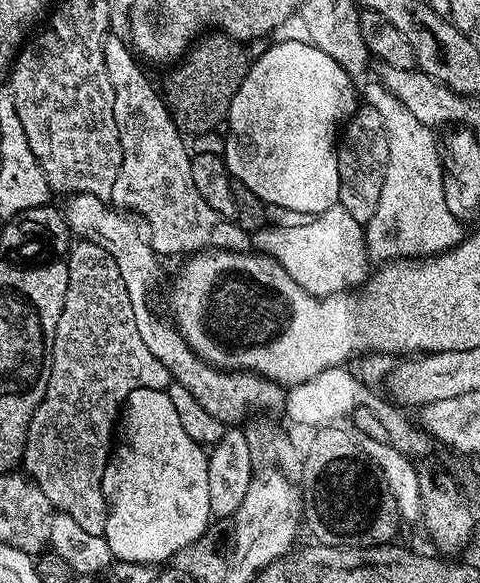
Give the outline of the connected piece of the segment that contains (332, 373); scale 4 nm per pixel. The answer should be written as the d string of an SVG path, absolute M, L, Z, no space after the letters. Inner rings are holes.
M330 366L324 372L310 377L309 380L298 382L295 386L290 387L284 397L284 415L287 414L291 421L301 426L318 428L338 423L342 421L341 418L347 417L348 419L354 415L357 408L364 406L381 419L381 425L385 427L387 433L387 441L396 446L400 452L408 456L425 453L427 442L429 443L428 435L415 422L411 423L403 415L406 413L398 405L392 404L385 398L384 400L378 398L372 387L364 383L352 369L351 371L347 369L349 368L345 366Z

